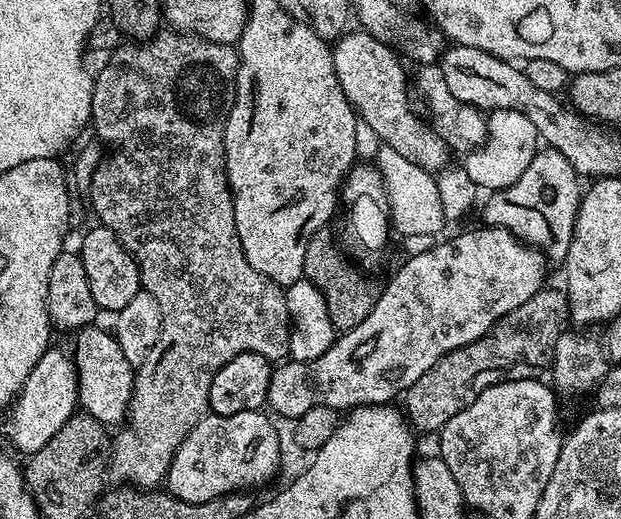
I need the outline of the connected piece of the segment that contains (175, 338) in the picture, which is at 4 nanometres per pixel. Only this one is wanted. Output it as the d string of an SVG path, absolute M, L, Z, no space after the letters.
M162 30L150 40L141 42L126 42L123 48L118 48L106 60L106 65L99 70L98 76L93 77L94 93L90 107L92 129L103 140L101 143L108 149L108 155L102 160L91 179L88 189L90 204L98 215L97 223L101 227L112 230L116 238L134 256L138 264L142 287L145 292L152 294L156 302L160 302L162 315L162 329L156 346L148 354L142 364L137 365L134 374L134 391L130 393L130 407L124 423L113 433L110 450L108 476L111 481L121 482L126 486L133 486L139 490L154 490L165 481L166 471L174 452L180 442L202 421L210 412L210 387L212 378L232 358L245 352L260 354L271 362L282 362L290 354L290 311L286 305L286 294L283 285L272 282L260 270L256 270L244 258L244 250L240 246L240 238L236 234L236 214L234 213L234 196L230 192L230 183L226 177L226 151L224 150L224 130L226 129L226 114L232 99L232 81L238 73L238 54L229 44L208 42L204 38L176 32Z

